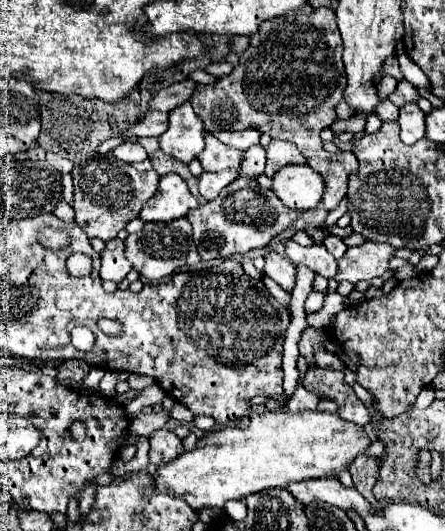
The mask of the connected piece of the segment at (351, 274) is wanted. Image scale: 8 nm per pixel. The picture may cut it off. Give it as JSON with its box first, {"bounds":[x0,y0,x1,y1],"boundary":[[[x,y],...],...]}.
{"bounds":[336,242,396,282],"boundary":[[[364,242],[360,246],[352,246],[338,260],[338,278],[336,282],[352,282],[372,280],[374,276],[382,276],[384,272],[392,272],[388,260],[394,256],[396,248],[380,242]]]}

